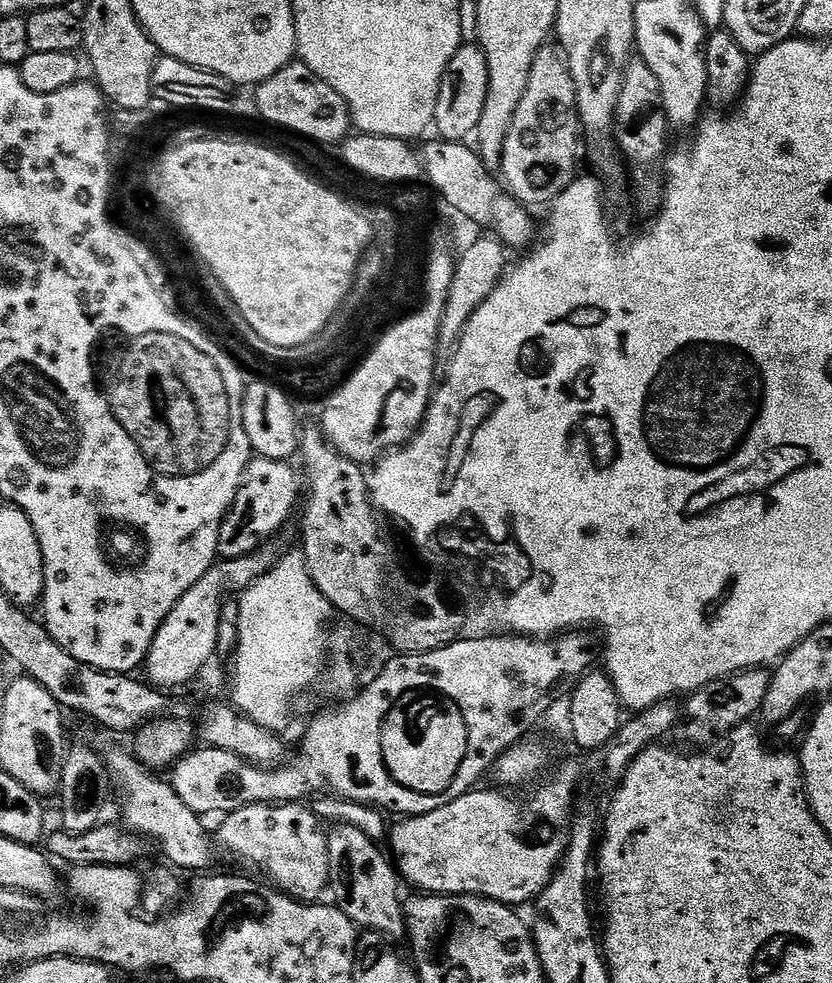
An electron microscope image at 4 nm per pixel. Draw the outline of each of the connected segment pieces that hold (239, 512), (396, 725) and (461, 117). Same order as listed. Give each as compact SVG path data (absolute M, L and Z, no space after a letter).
M256 456L246 466L240 489L236 491L234 502L224 515L220 527L218 553L223 559L236 560L264 547L273 539L272 535L291 518L292 511L295 508L297 511L302 496L302 480L298 472L296 477L292 466L283 460L267 460L261 456Z
M432 685L405 689L399 705L384 719L380 730L380 752L380 764L384 764L384 772L388 772L388 780L392 780L396 788L404 788L404 792L412 792L412 796L450 800L450 789L459 776L459 767L467 763L466 754L470 752L470 729L466 719L462 718L459 703L448 696L443 688Z
M461 43L454 58L450 58L446 66L446 74L442 74L438 90L433 127L439 139L463 143L475 133L478 121L482 118L482 109L486 106L489 86L490 78L484 49L479 43Z

